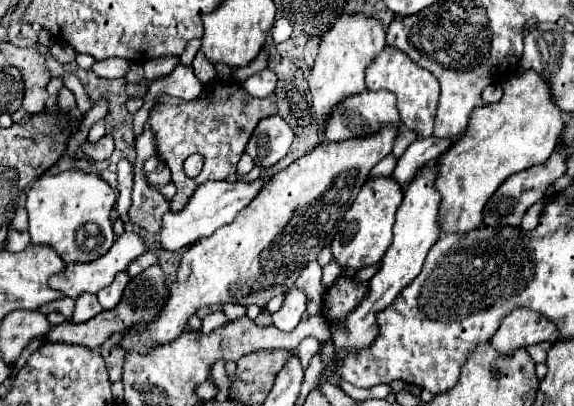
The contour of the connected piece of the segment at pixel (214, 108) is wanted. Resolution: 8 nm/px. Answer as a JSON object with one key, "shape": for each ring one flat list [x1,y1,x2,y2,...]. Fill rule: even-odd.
{"shape":[[212,80,204,84,202,94,188,102,182,98,172,96,158,96,154,100,154,106,148,116,148,124,156,138,156,152,158,158,170,168,172,182,176,184,178,192,170,200,170,210,178,212,194,194,194,190,204,184,206,180,226,180,230,174,236,172,236,164,240,156,244,154,244,148,256,128,256,124,276,114,276,96,270,94,266,98,254,98,246,94,240,82,224,82,224,80],[190,154,202,154,204,156,204,168,196,178,188,178,184,174,184,160]]}

